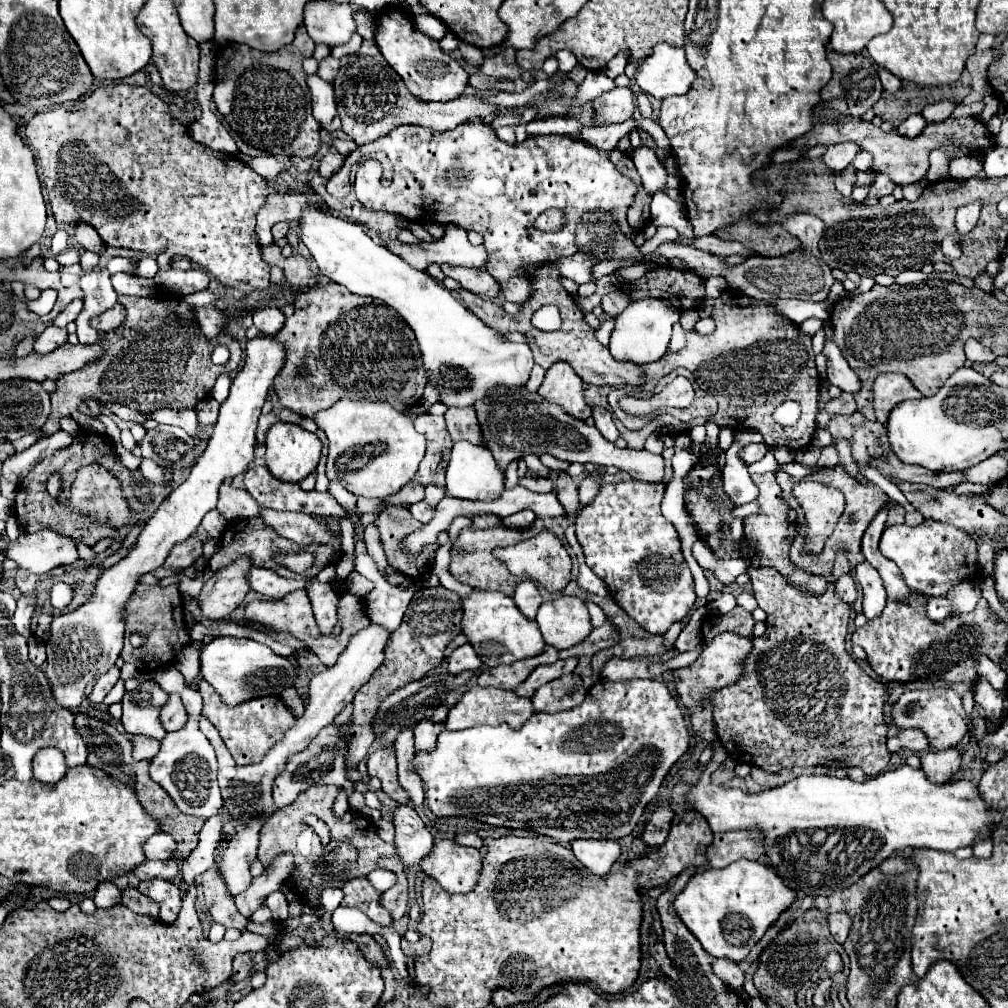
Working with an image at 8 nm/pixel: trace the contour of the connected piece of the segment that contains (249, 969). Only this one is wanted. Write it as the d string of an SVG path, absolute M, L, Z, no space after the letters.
M251 954L237 956L233 960L233 976L231 976L231 980L233 982L243 982L243 980L251 978L253 972L255 972L255 968L253 968L253 956Z

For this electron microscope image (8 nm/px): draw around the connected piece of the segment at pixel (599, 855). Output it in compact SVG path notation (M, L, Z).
M573 840L571 850L575 858L597 876L605 876L621 854L617 840Z

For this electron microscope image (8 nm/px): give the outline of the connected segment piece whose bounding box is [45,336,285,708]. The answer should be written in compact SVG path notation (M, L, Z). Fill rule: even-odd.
M257 336L257 338L253 338L253 340L247 342L245 352L247 352L247 362L245 362L243 370L235 376L235 380L231 384L229 398L225 400L225 404L221 404L219 418L217 418L217 424L215 424L215 432L209 438L205 452L197 458L197 462L195 462L189 478L183 484L179 484L177 488L173 488L173 492L161 502L161 506L157 508L157 512L143 526L143 530L141 530L141 534L137 538L137 544L131 548L131 552L123 560L119 560L115 566L111 566L111 568L107 568L107 570L101 572L101 576L99 576L99 580L95 584L93 596L83 606L79 606L77 610L67 612L67 614L59 614L59 616L53 618L53 622L51 622L51 638L47 640L45 676L47 676L49 684L51 684L53 698L55 698L55 702L61 708L77 708L91 694L95 680L99 680L99 676L105 674L115 664L117 656L121 654L123 634L125 634L123 610L125 610L131 594L135 592L135 586L139 584L139 578L143 574L151 572L151 570L157 570L163 564L163 560L169 556L173 544L183 542L185 538L189 538L197 530L201 518L209 510L215 510L217 498L219 498L219 486L221 486L223 478L227 478L227 476L233 478L237 474L243 474L249 468L249 464L255 460L257 418L259 418L261 408L265 404L267 392L271 390L273 378L283 368L285 348L281 344L275 344L271 340L271 336Z

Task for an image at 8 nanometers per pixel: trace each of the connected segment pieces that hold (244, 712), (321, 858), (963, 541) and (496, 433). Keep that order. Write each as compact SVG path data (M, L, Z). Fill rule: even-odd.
M203 678L197 680L197 690L203 696L203 714L219 730L227 750L231 752L237 764L259 762L263 754L285 734L285 730L295 724L295 716L289 712L289 708L283 704L279 696L263 696L247 700L239 706L227 706L219 698L219 694L215 694L213 686L209 682L203 682Z
M309 786L305 792L299 794L299 798L285 808L279 808L261 828L259 832L259 852L257 858L265 866L265 870L271 868L275 856L281 852L289 852L295 858L293 872L289 876L289 886L297 894L299 902L307 902L311 906L317 906L321 902L323 888L341 888L351 878L363 878L371 872L371 868L387 868L397 874L397 882L393 888L385 890L381 894L381 906L389 910L393 920L399 920L407 912L407 876L403 874L401 864L393 858L393 846L383 842L377 836L375 824L367 822L357 812L345 812L341 818L333 812L333 802L337 796L337 786ZM305 816L317 816L323 820L331 830L331 840L327 846L321 844L319 836L313 832L311 826L303 822Z
M925 520L915 528L905 524L887 526L883 530L879 550L885 558L893 560L899 566L907 586L923 592L925 596L947 596L951 588L955 588L959 582L975 578L979 570L977 544L967 538L965 532L933 520Z
M499 388L483 402L475 404L477 418L485 436L487 448L493 452L497 466L505 472L511 460L525 458L527 454L551 454L557 460L579 462L579 464L599 464L599 466L615 466L635 480L645 482L661 482L663 480L663 458L651 454L647 450L633 448L617 448L613 442L607 442L595 426L587 426L585 422L565 414L557 406L549 406L539 394L529 392L527 388Z

